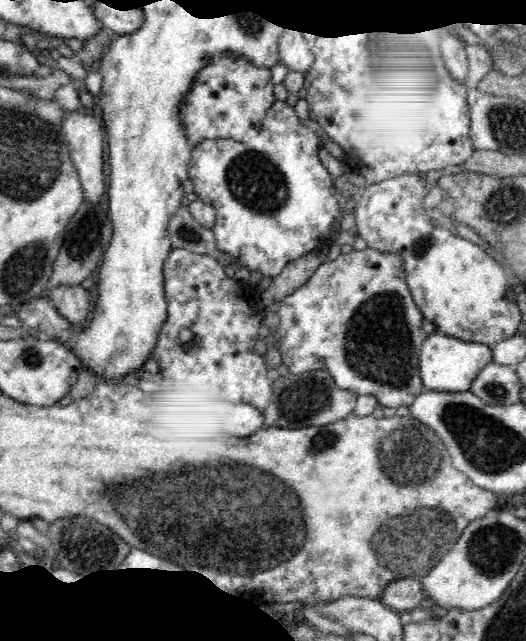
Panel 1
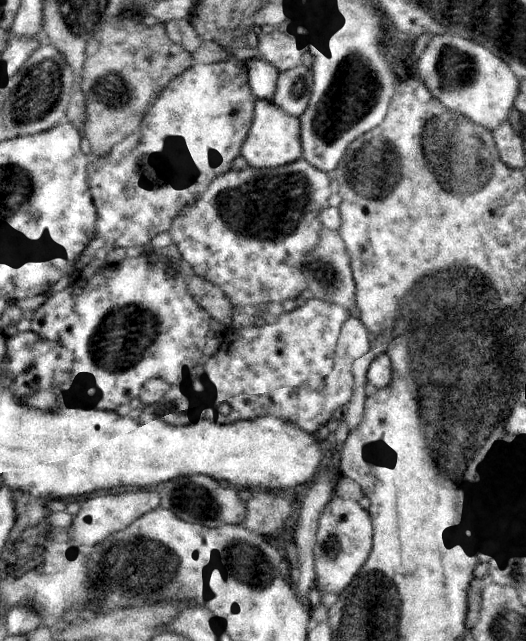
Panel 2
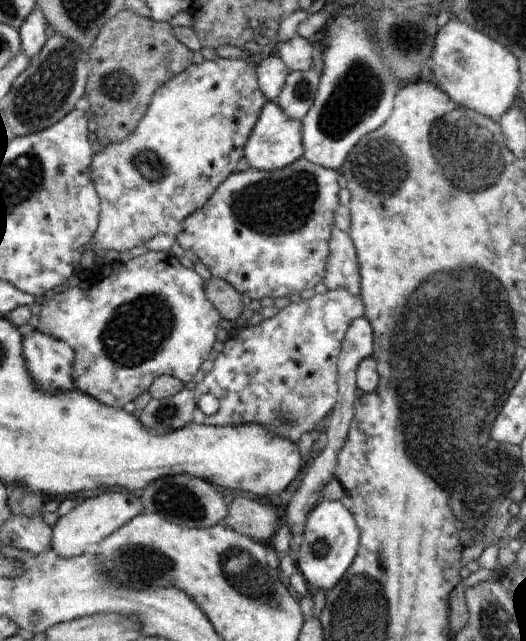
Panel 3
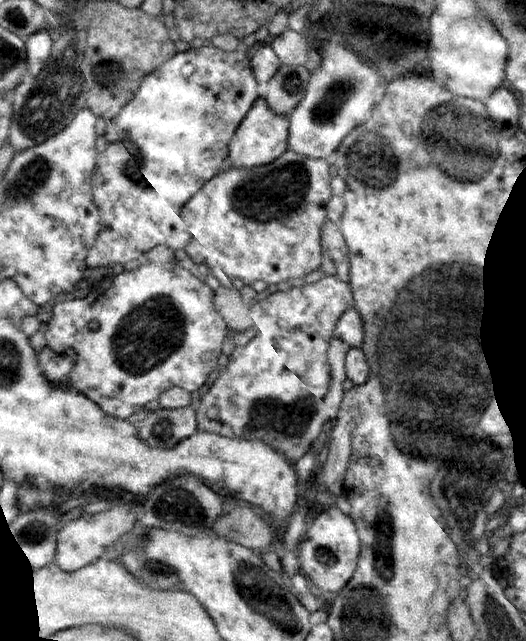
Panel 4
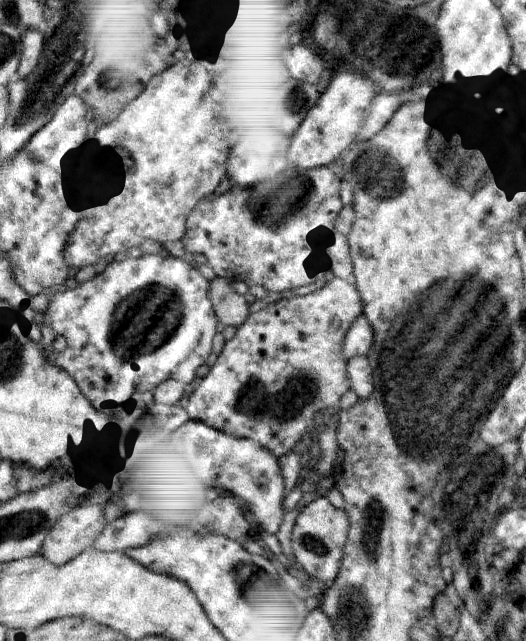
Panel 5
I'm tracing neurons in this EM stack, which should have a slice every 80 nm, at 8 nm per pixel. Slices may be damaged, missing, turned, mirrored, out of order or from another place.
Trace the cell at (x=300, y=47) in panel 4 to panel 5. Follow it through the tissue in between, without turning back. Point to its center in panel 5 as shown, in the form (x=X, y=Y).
(x=304, y=65)

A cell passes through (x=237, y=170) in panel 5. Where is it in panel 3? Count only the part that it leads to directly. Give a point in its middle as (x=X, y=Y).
(x=279, y=143)

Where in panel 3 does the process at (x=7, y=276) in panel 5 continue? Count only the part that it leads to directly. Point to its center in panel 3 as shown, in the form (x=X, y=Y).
(x=1, y=300)

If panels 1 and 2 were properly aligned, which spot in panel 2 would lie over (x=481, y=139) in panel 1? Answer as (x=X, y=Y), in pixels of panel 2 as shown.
(x=53, y=122)

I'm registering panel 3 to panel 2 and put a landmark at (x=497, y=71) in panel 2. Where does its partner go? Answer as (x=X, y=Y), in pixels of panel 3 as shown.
(x=507, y=68)

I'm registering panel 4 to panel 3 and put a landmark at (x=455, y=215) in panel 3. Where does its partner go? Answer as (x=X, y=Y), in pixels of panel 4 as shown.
(x=448, y=206)

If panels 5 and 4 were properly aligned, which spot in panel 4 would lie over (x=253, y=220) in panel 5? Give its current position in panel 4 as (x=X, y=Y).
(x=246, y=211)

